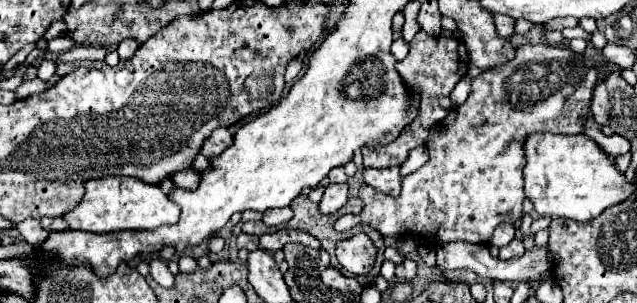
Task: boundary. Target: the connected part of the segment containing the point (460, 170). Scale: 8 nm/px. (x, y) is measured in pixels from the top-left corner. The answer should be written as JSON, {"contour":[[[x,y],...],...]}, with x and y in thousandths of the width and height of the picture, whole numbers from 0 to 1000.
{"contour":[[[860,145],[816,152],[801,211],[754,238],[754,251],[741,264],[735,330],[675,429],[669,469],[675,528],[650,574],[631,587],[628,653],[590,634],[578,607],[568,614],[565,653],[571,660],[571,693],[565,700],[565,726],[578,733],[600,779],[653,779],[678,785],[681,799],[735,792],[741,805],[760,805],[782,739],[807,739],[819,713],[819,554],[826,548],[823,462],[838,436],[857,429],[870,442],[911,442],[923,396],[929,297],[951,257],[951,238],[958,238],[958,205],[932,205],[895,158],[873,158]]]}

